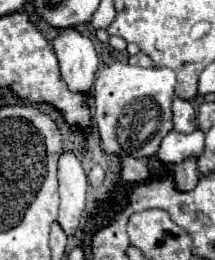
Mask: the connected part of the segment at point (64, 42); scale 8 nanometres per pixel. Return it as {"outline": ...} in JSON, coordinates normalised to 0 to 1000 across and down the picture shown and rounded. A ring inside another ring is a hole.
{"outline":[[[316,104],[270,119],[251,150],[251,196],[279,235],[288,304],[326,350],[419,350],[456,273],[456,204],[437,165],[344,104]]]}

